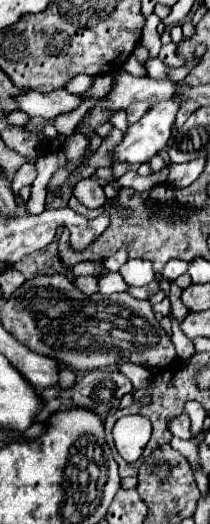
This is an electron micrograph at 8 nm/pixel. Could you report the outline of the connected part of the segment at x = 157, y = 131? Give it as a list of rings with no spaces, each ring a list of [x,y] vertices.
[[[174,98],[156,102],[144,118],[126,130],[122,142],[112,152],[112,164],[142,164],[158,154],[172,136],[170,126],[176,120],[176,112],[178,104]]]

